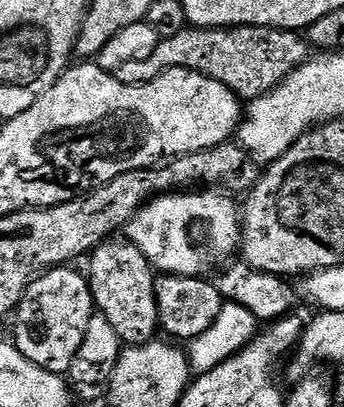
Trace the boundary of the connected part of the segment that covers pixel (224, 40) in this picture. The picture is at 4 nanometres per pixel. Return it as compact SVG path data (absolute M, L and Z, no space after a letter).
M187 25L175 37L161 39L155 45L155 53L150 53L144 61L127 61L127 65L119 65L115 72L123 85L142 87L155 77L167 73L171 69L187 69L199 73L203 77L211 77L211 81L219 81L219 85L227 85L227 89L237 91L237 49L245 49L249 45L249 35L253 35L253 99L258 99L273 91L286 79L292 71L299 69L311 57L311 47L304 38L300 39L297 31L287 31L279 27L194 27Z

